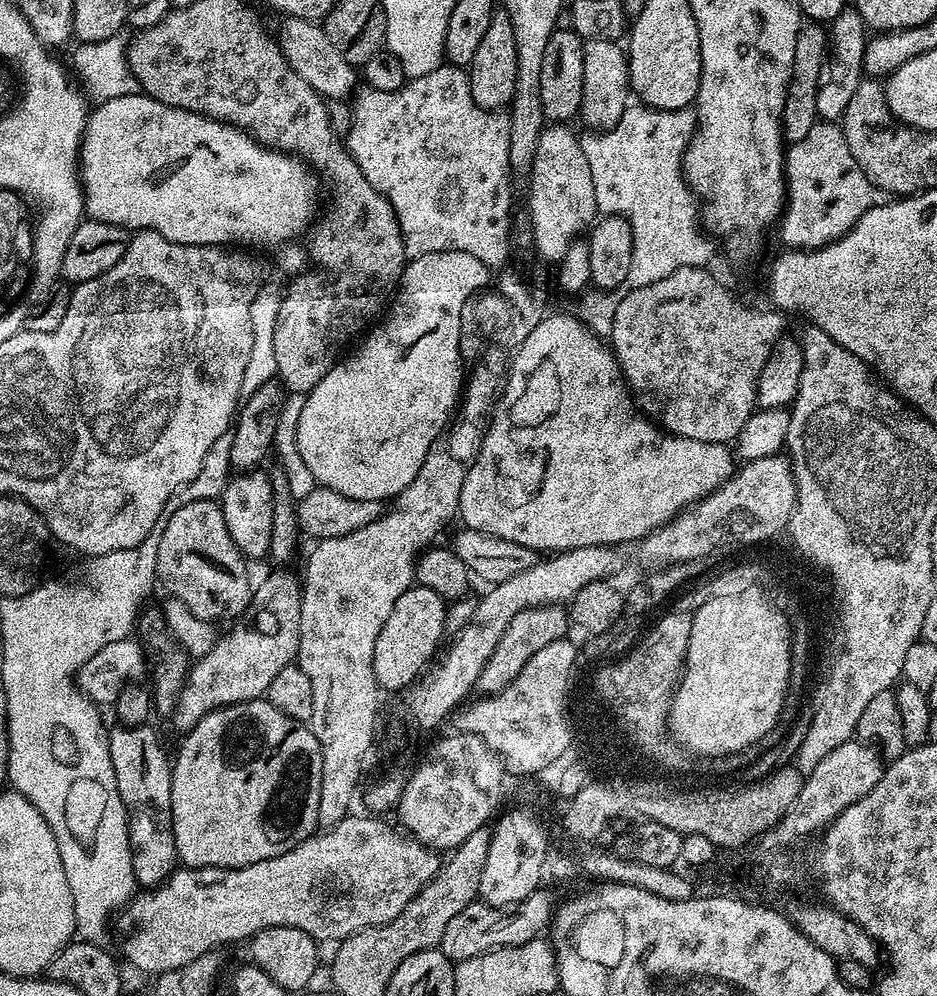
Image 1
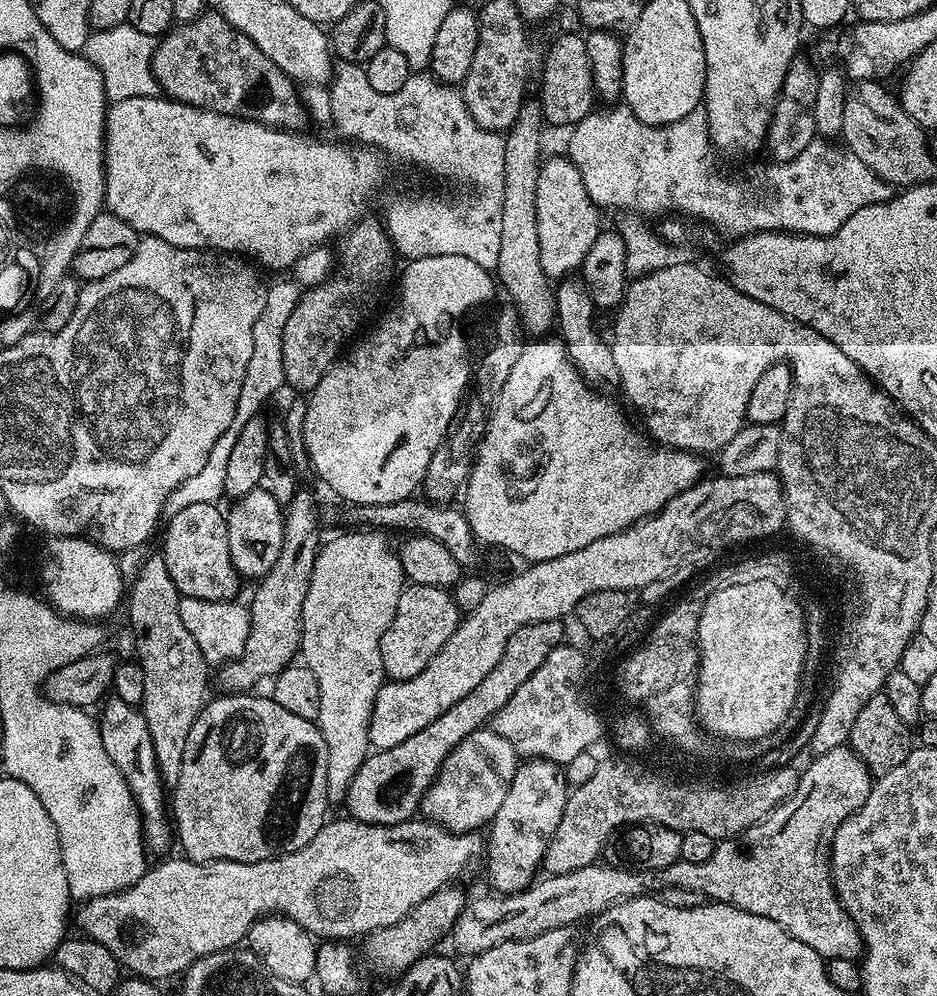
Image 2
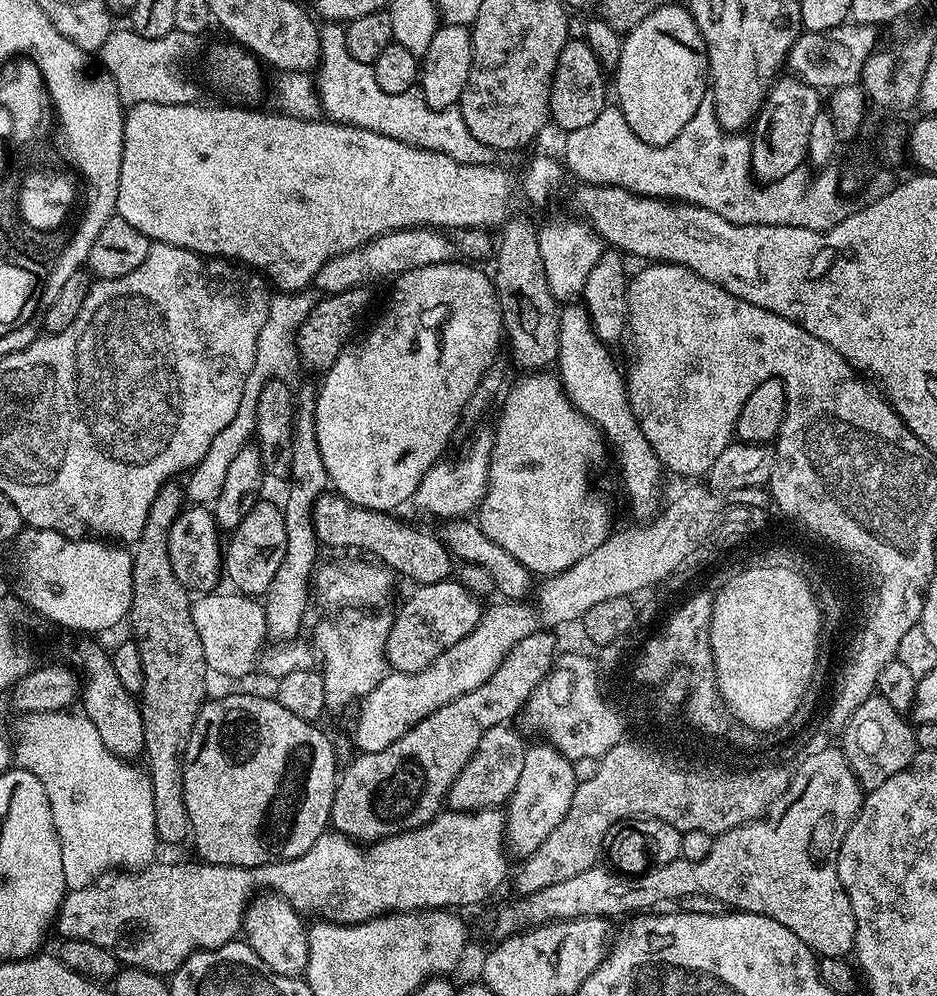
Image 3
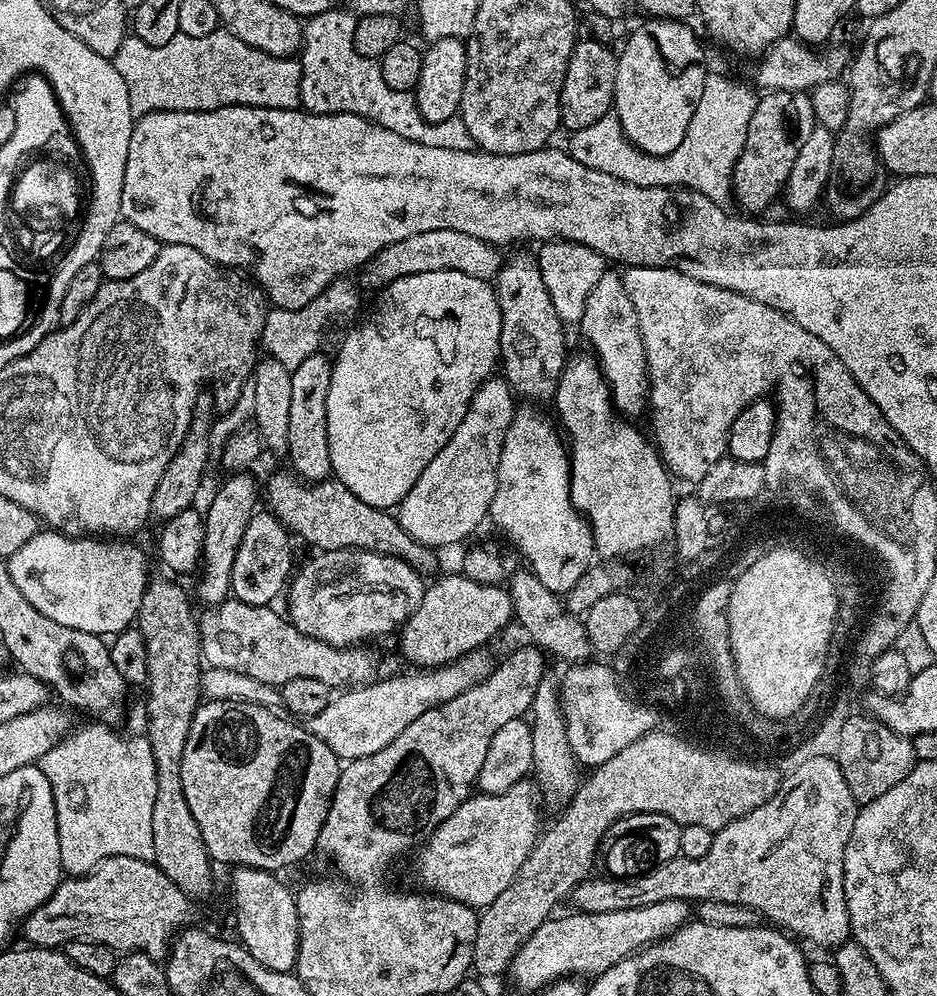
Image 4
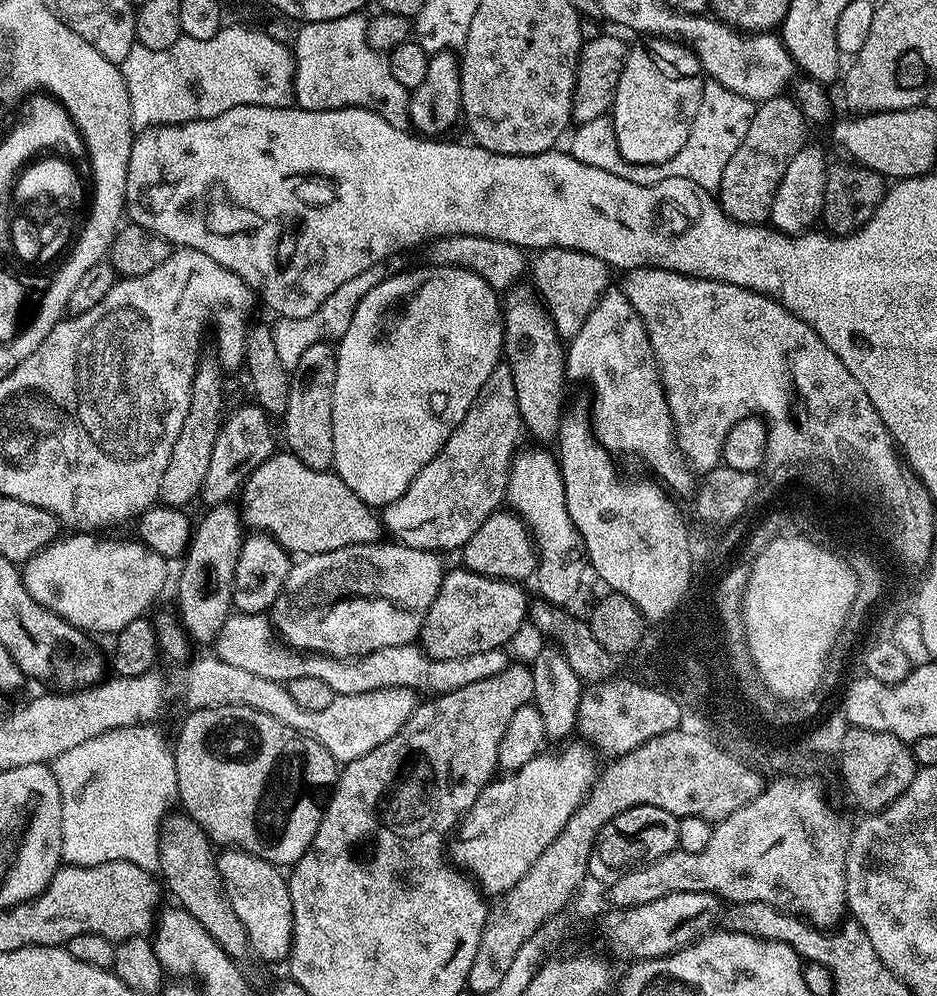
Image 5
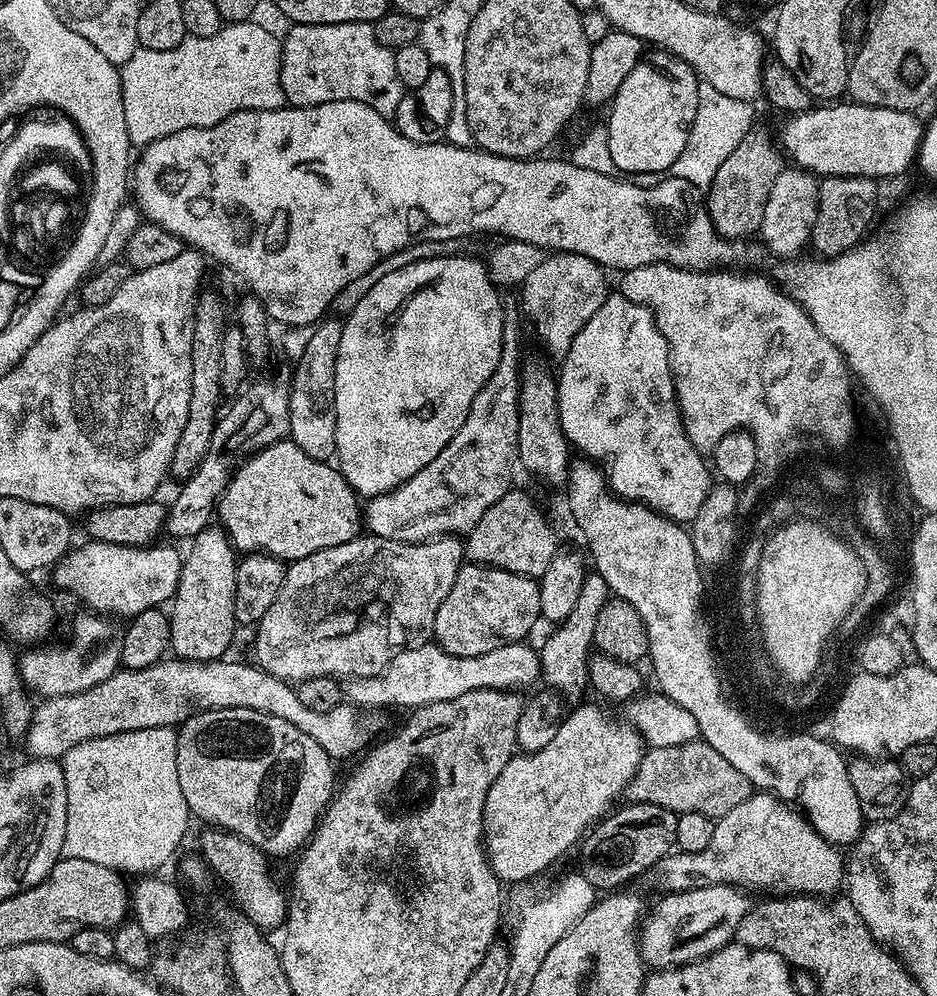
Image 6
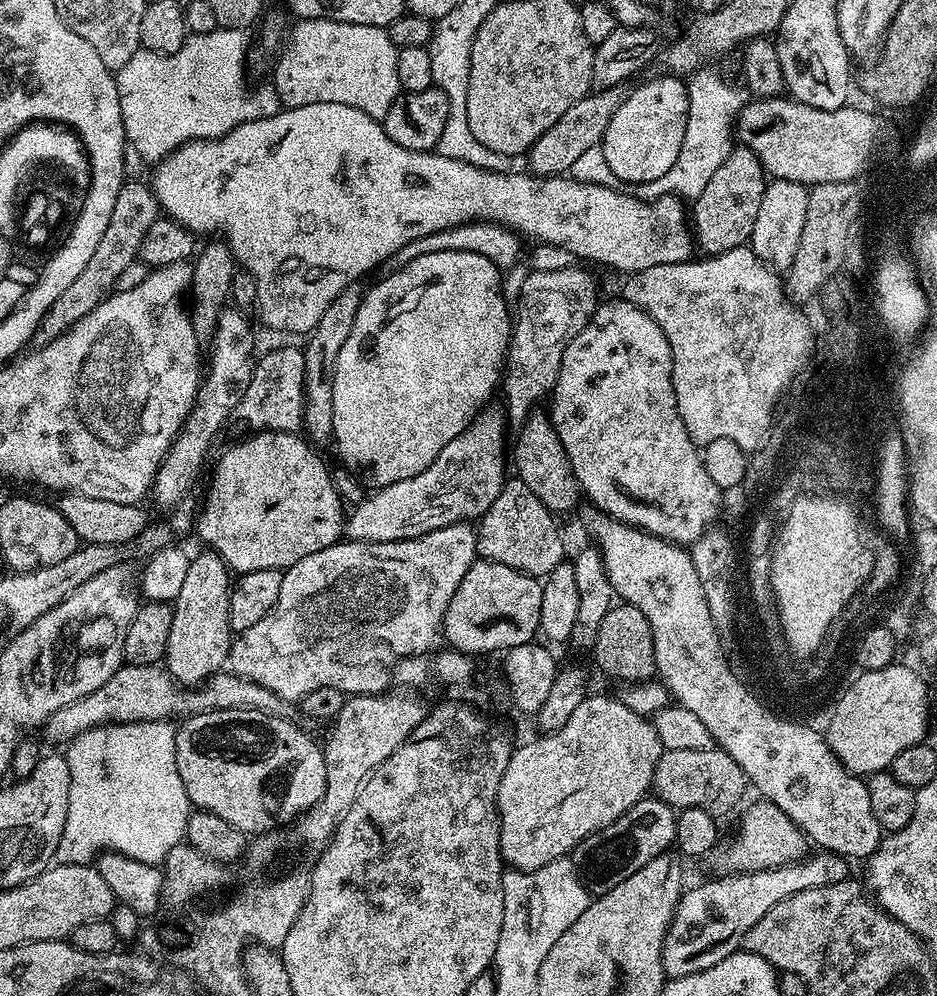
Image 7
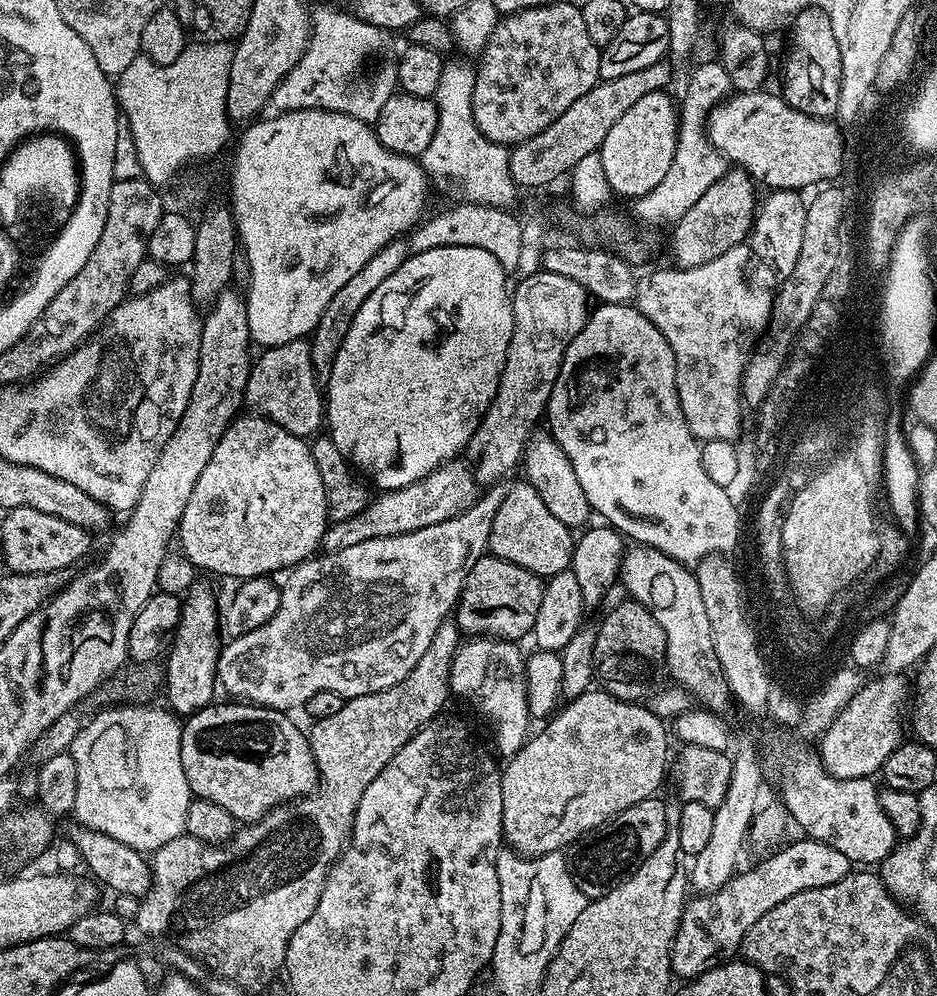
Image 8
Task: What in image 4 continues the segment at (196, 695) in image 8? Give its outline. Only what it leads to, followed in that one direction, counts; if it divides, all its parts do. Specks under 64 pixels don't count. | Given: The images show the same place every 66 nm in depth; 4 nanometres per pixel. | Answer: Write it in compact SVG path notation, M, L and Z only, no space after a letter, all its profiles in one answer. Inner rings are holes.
M245 470L243 472L233 472L227 477L228 481L217 490L212 496L212 501L208 504L208 509L203 509L204 518L204 550L200 553L200 563L198 572L200 581L196 584L197 601L205 600L205 605L215 606L221 604L229 595L232 586L232 571L234 570L234 554L242 542L242 534L246 534L246 526L250 518L257 511L256 505L256 480L251 476L252 472Z

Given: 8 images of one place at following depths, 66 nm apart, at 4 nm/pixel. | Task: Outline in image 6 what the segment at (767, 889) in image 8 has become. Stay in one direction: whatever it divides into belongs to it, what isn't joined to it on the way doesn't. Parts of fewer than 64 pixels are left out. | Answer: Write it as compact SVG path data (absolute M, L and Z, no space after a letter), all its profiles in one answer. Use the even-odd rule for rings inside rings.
M732 884L702 886L698 890L661 895L656 905L643 917L638 929L640 956L649 969L680 968L706 958L733 943L738 922L748 913L749 893Z

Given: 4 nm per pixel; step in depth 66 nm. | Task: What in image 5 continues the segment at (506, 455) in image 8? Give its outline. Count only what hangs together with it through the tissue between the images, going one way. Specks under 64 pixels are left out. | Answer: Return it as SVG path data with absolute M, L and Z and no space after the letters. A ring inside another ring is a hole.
M546 248L537 251L535 256L536 261L533 259L530 264L530 276L532 274L533 280L531 283L534 285L534 291L542 301L543 306L548 309L548 314L553 320L560 340L564 342L572 340L574 334L578 334L578 330L582 330L586 318L590 318L590 310L594 310L594 306L599 302L600 297L609 291L608 275L610 275L610 269L598 258L594 258L590 254L582 254L578 250Z

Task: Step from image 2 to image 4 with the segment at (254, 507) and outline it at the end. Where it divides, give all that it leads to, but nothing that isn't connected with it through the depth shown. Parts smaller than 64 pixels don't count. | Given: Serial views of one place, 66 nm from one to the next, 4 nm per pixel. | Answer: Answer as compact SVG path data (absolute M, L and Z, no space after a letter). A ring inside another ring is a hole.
M257 511L246 526L246 534L242 534L242 542L234 554L234 570L232 571L231 595L238 602L246 602L250 606L271 605L276 595L285 591L294 572L292 564L292 540L289 529L284 527L278 517L271 511Z

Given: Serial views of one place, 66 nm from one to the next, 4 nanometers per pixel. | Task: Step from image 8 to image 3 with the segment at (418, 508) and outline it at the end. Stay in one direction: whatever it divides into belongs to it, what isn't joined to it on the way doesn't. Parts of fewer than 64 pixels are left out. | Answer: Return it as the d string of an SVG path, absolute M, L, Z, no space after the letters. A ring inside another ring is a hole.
M491 429L482 430L475 434L470 444L455 460L445 459L435 464L423 476L414 497L414 504L430 515L442 518L441 520L463 519L475 513L488 488L494 440L495 435Z

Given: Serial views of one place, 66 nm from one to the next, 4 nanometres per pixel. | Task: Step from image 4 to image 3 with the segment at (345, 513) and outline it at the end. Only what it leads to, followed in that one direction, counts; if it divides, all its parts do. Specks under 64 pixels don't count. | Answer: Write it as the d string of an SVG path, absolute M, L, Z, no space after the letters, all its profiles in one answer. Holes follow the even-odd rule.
M325 494L316 500L312 521L321 545L332 548L361 548L361 553L375 558L385 568L392 569L397 577L413 580L413 585L433 584L453 575L454 557L439 535L431 536L420 528L411 528L395 520L392 512L379 512L360 508L345 496Z

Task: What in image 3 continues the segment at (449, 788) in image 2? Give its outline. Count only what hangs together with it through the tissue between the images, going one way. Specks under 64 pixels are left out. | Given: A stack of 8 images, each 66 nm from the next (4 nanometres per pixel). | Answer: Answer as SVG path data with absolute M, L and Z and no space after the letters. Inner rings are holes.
M499 724L486 730L486 734L482 734L482 742L478 742L478 750L450 786L447 807L454 812L470 812L477 808L500 808L507 805L522 774L525 747L526 740L508 724Z

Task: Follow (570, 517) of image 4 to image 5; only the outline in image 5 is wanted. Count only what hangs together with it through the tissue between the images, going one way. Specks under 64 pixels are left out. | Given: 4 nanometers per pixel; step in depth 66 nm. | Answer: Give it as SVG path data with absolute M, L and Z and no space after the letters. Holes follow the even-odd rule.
M544 446L536 448L521 447L509 466L506 504L517 516L524 519L524 524L532 533L538 549L538 567L534 585L540 591L539 597L555 606L568 606L568 603L580 592L580 583L586 572L586 557L582 534L570 522L566 510L566 494L562 490L560 461L547 452Z

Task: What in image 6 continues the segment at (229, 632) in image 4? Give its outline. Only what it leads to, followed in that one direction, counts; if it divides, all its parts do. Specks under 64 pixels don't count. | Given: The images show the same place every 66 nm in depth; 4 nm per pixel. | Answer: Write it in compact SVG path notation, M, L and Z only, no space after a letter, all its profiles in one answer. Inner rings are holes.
M429 642L417 648L402 650L376 676L353 676L345 679L342 696L347 703L355 704L361 710L388 708L391 704L415 710L434 702L459 698L462 694L470 694L470 690L521 690L520 688L528 688L535 680L541 679L540 654L530 645L531 643L521 642L498 646L498 650L490 650L490 654L459 656L446 654L446 650L442 650L439 644Z

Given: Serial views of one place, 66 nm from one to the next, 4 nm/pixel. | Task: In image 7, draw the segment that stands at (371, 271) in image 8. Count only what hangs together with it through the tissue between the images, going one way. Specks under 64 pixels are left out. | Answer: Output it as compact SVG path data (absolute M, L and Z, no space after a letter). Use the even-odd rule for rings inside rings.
M357 282L346 286L326 311L322 318L318 318L318 326L314 326L307 333L308 345L303 345L304 361L306 362L306 374L304 375L304 423L303 431L307 439L313 445L329 443L332 440L332 427L334 426L334 370L338 362L338 350L346 338L350 338L350 330L354 330L354 318L358 318L358 306L362 306L364 293L363 283Z

